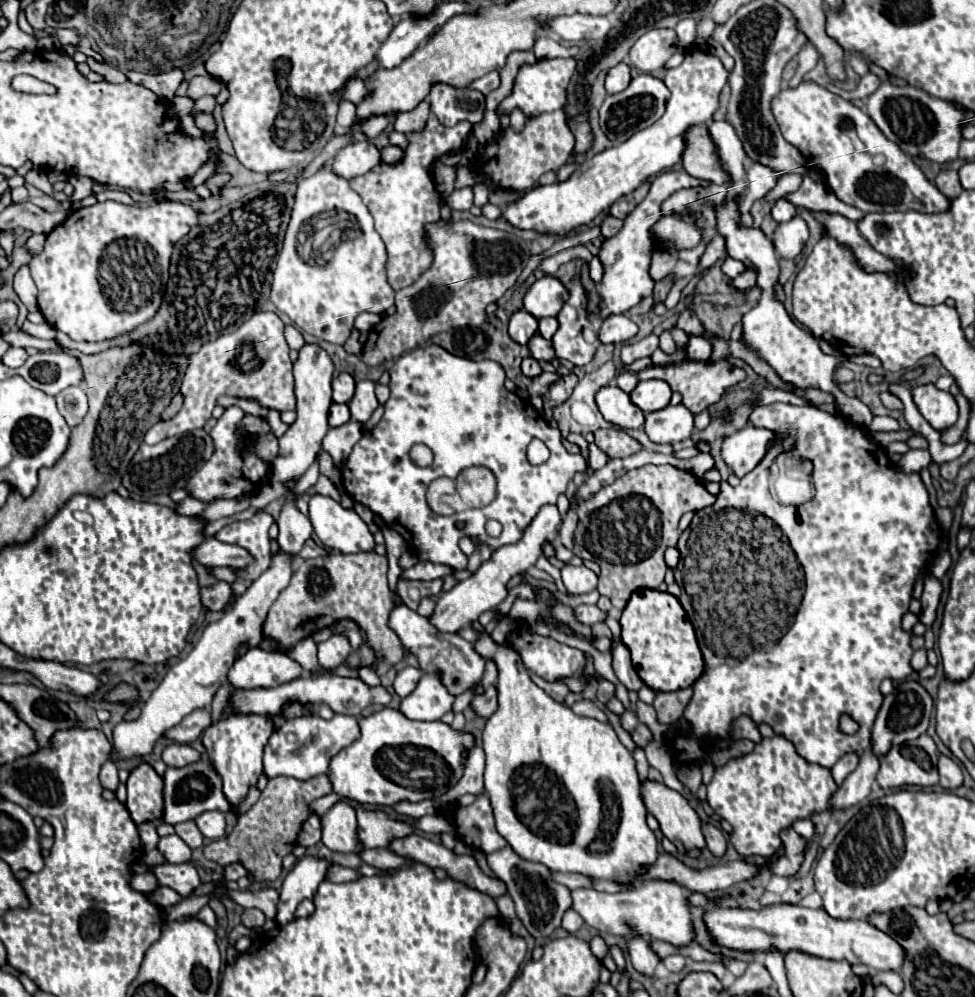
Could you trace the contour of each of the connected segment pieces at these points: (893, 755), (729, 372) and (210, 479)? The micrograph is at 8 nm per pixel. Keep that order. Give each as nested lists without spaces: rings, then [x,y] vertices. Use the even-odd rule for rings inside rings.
[[[893,747],[883,759],[881,769],[877,773],[877,783],[883,789],[893,789],[901,785],[918,785],[931,787],[939,782],[939,774],[936,767],[929,771],[921,769],[915,761],[905,759],[899,751],[899,747]]]
[[[685,359],[683,363],[675,363],[675,365],[651,365],[643,371],[639,371],[637,377],[641,381],[645,381],[645,379],[663,379],[663,381],[667,381],[673,391],[679,391],[683,395],[683,405],[693,415],[697,415],[697,413],[709,409],[713,403],[717,403],[723,397],[723,393],[727,391],[727,387],[745,381],[745,371],[737,365],[731,365],[727,359],[719,359],[719,361]]]
[[[227,407],[223,417],[217,421],[217,425],[211,431],[211,437],[215,441],[215,453],[213,457],[189,479],[187,489],[191,491],[191,497],[215,501],[215,499],[235,499],[241,495],[251,495],[259,489],[259,485],[265,485],[269,481],[269,467],[255,457],[247,447],[237,449],[237,439],[233,435],[235,427],[239,427],[239,421],[245,413],[239,407]]]

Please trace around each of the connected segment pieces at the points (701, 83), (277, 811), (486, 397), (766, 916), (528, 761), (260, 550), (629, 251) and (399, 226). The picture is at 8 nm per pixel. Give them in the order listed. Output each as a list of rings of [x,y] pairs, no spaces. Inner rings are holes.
[[[699,47],[689,49],[685,61],[679,67],[669,69],[663,79],[671,91],[671,97],[667,101],[667,111],[661,119],[657,119],[651,127],[633,133],[625,143],[613,145],[585,159],[567,181],[537,185],[525,191],[523,197],[511,201],[505,207],[501,217],[515,229],[529,229],[541,235],[561,237],[569,231],[589,225],[621,195],[633,193],[645,179],[651,179],[663,169],[669,169],[681,161],[681,153],[685,147],[685,129],[713,119],[713,113],[719,105],[719,91],[725,85],[727,77],[729,73],[723,69],[717,57],[709,55]]]
[[[283,775],[277,779],[269,779],[267,787],[261,791],[259,801],[237,819],[235,829],[225,839],[209,843],[205,847],[205,855],[221,867],[241,863],[255,881],[275,881],[283,871],[283,857],[293,851],[303,823],[311,817],[311,801],[329,795],[331,791],[333,789],[329,787],[327,775],[317,775],[307,781]]]
[[[429,345],[401,355],[393,363],[393,371],[389,371],[389,375],[391,375],[391,383],[389,383],[391,397],[385,403],[385,413],[381,421],[359,439],[347,463],[343,465],[341,469],[343,489],[347,489],[347,495],[351,499],[363,503],[373,513],[377,513],[385,523],[389,523],[389,527],[395,529],[407,541],[407,547],[417,555],[419,561],[443,563],[453,569],[465,569],[467,555],[459,549],[461,537],[479,539],[491,549],[517,543],[517,539],[521,539],[521,531],[525,531],[525,527],[533,521],[533,515],[537,515],[537,511],[545,503],[555,505],[557,497],[567,491],[567,485],[575,477],[575,473],[587,469],[587,461],[581,455],[571,455],[565,451],[559,429],[549,427],[547,421],[533,409],[533,405],[527,399],[519,399],[517,393],[511,393],[503,387],[505,371],[495,361],[489,359],[471,361],[471,359],[455,357],[445,349],[441,349],[439,345]],[[533,437],[541,439],[551,451],[551,457],[537,467],[531,465],[525,457],[525,449]],[[415,443],[423,443],[431,447],[435,459],[429,467],[419,467],[411,463],[409,449]],[[463,465],[485,465],[487,469],[493,471],[493,475],[497,477],[495,501],[483,509],[467,509],[461,515],[451,515],[451,517],[433,513],[433,509],[425,501],[427,485],[431,483],[431,479],[457,477],[457,473],[463,471]],[[489,519],[497,519],[503,525],[503,531],[497,539],[485,533],[485,523]],[[457,521],[465,523],[463,531],[455,527]]]
[[[771,905],[759,911],[717,907],[705,915],[705,923],[717,943],[739,951],[767,951],[777,947],[781,953],[787,953],[799,949],[823,959],[847,959],[851,965],[863,963],[879,971],[899,971],[905,961],[905,949],[867,919],[833,919],[831,915],[825,915],[825,909],[813,911],[797,905]]]
[[[479,621],[473,623],[473,629],[477,631],[477,641],[473,645],[475,651],[483,659],[493,661],[497,665],[497,701],[499,701],[499,707],[487,719],[487,725],[485,725],[485,731],[483,731],[483,751],[485,751],[485,757],[487,757],[485,791],[487,791],[487,797],[491,799],[491,805],[493,805],[499,835],[505,837],[505,841],[513,847],[513,851],[517,851],[517,855],[521,855],[523,859],[529,859],[533,863],[543,863],[551,871],[569,871],[569,873],[589,875],[591,879],[611,879],[611,881],[621,883],[621,885],[635,885],[639,879],[633,879],[633,875],[637,875],[637,871],[641,871],[641,867],[649,867],[649,863],[655,863],[659,853],[657,853],[657,839],[645,823],[647,811],[645,811],[645,803],[641,799],[641,783],[639,783],[639,777],[637,777],[633,755],[623,747],[623,743],[619,741],[617,733],[613,731],[613,727],[609,723],[601,723],[597,719],[575,715],[567,705],[551,699],[541,687],[537,687],[531,681],[529,671],[525,671],[525,663],[521,663],[521,655],[517,655],[517,651],[509,651],[509,647],[505,647],[505,643],[493,641],[491,635],[485,631],[485,627]]]
[[[257,513],[247,521],[239,521],[233,525],[223,527],[215,537],[223,543],[235,543],[245,547],[253,557],[255,563],[243,569],[237,569],[239,581],[233,583],[233,591],[239,597],[263,571],[271,565],[271,551],[269,551],[269,527],[273,525],[273,517],[267,513]]]
[[[665,171],[661,175],[657,175],[651,181],[651,189],[647,193],[647,197],[633,209],[633,213],[629,213],[625,217],[625,225],[623,229],[603,241],[601,251],[599,251],[599,259],[605,267],[603,273],[603,281],[597,287],[601,297],[603,297],[603,307],[601,307],[601,317],[605,319],[607,315],[617,315],[617,313],[625,313],[629,311],[633,305],[641,303],[645,297],[653,295],[653,279],[649,275],[649,265],[651,265],[651,245],[657,241],[653,227],[655,223],[663,217],[661,213],[661,205],[665,199],[669,199],[673,193],[681,191],[681,189],[691,189],[691,187],[709,187],[711,183],[705,183],[701,179],[693,179],[691,175],[687,175],[685,171]]]
[[[435,115],[429,117],[427,127],[421,133],[409,133],[409,147],[405,149],[405,159],[395,165],[379,163],[369,173],[351,179],[351,189],[357,191],[375,219],[375,229],[387,245],[387,279],[395,291],[411,285],[429,265],[431,253],[425,245],[423,227],[427,223],[439,221],[441,199],[435,191],[429,165],[433,159],[451,151],[459,151],[467,141],[471,123],[461,121],[455,127],[445,127]]]

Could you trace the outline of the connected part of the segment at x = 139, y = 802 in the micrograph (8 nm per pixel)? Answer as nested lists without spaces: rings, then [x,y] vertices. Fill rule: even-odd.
[[[147,763],[135,767],[127,779],[127,809],[133,821],[159,821],[163,815],[163,779]]]

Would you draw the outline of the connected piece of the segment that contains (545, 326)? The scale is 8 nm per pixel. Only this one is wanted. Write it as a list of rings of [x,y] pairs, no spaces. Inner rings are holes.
[[[545,317],[545,319],[539,321],[539,333],[541,333],[545,339],[551,339],[553,333],[557,331],[557,327],[559,327],[559,323],[557,323],[555,317]]]

